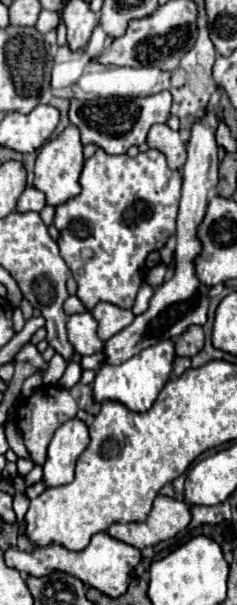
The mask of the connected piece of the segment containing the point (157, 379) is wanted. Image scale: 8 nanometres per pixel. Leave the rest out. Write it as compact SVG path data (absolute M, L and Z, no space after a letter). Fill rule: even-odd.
M162 340L150 348L144 348L140 354L132 356L130 360L112 366L112 364L104 364L94 378L92 384L92 394L94 394L94 402L104 402L104 400L116 400L122 402L124 406L128 406L132 412L146 412L156 396L160 394L160 390L164 388L164 384L170 378L172 372L172 362L174 362L174 344L170 340Z

